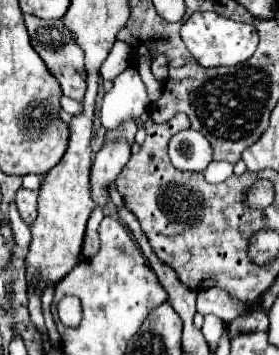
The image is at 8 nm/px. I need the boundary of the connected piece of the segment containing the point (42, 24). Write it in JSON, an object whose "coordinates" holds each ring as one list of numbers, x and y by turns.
{"coordinates":[[24,16,26,20,26,28,30,34,30,42,36,50,36,54,44,60,44,64,48,66,48,70,52,72,52,76,60,82,64,96,82,102,84,100,84,92,86,92,86,68,84,68,84,52,80,50,80,46,76,44,74,34,64,26,62,20,38,20,36,16]]}

